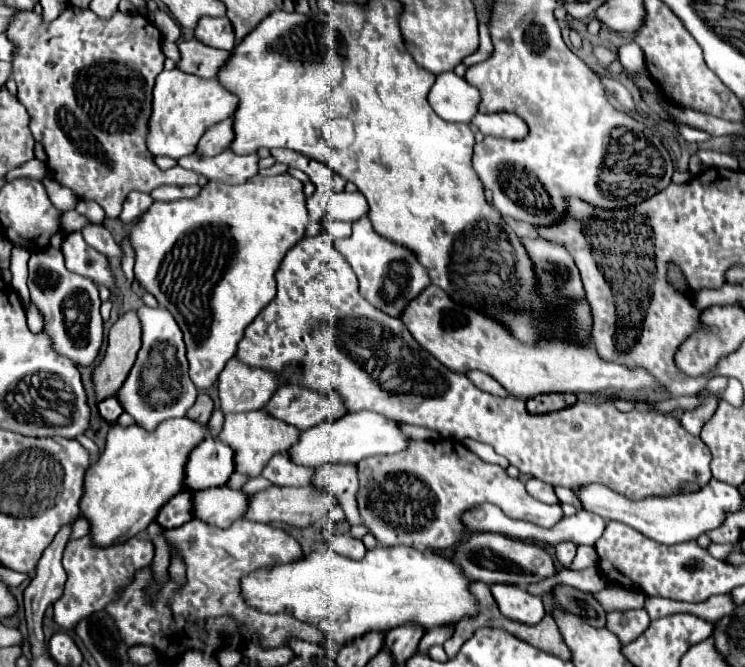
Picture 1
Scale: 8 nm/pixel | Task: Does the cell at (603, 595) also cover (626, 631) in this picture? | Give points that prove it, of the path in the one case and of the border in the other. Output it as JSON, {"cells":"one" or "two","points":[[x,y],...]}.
{"cells":"two","points":[[607,613],[611,613],[611,611],[629,611],[631,609],[644,608]]}

